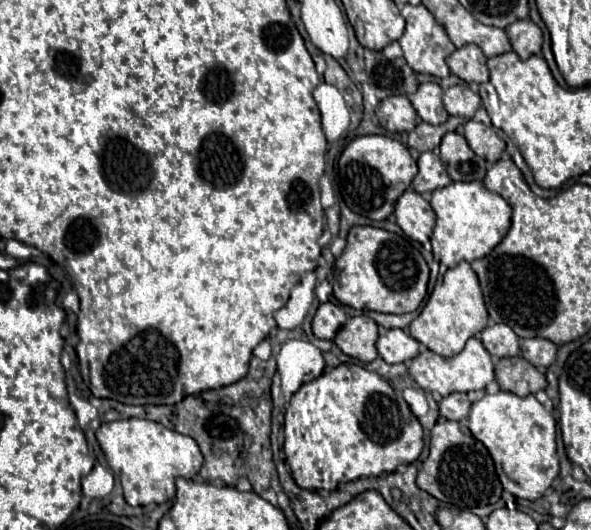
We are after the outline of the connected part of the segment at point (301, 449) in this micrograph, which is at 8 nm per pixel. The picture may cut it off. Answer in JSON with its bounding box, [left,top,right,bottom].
[284,364,424,490]

